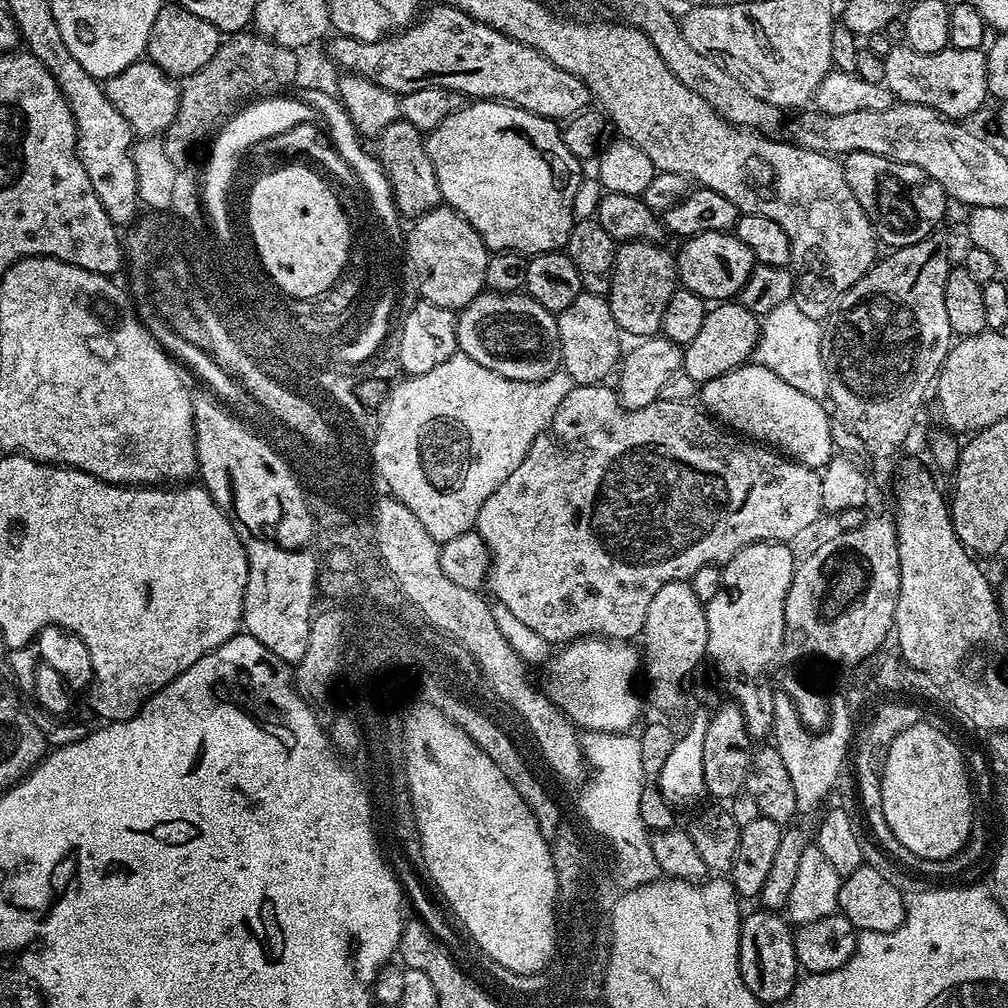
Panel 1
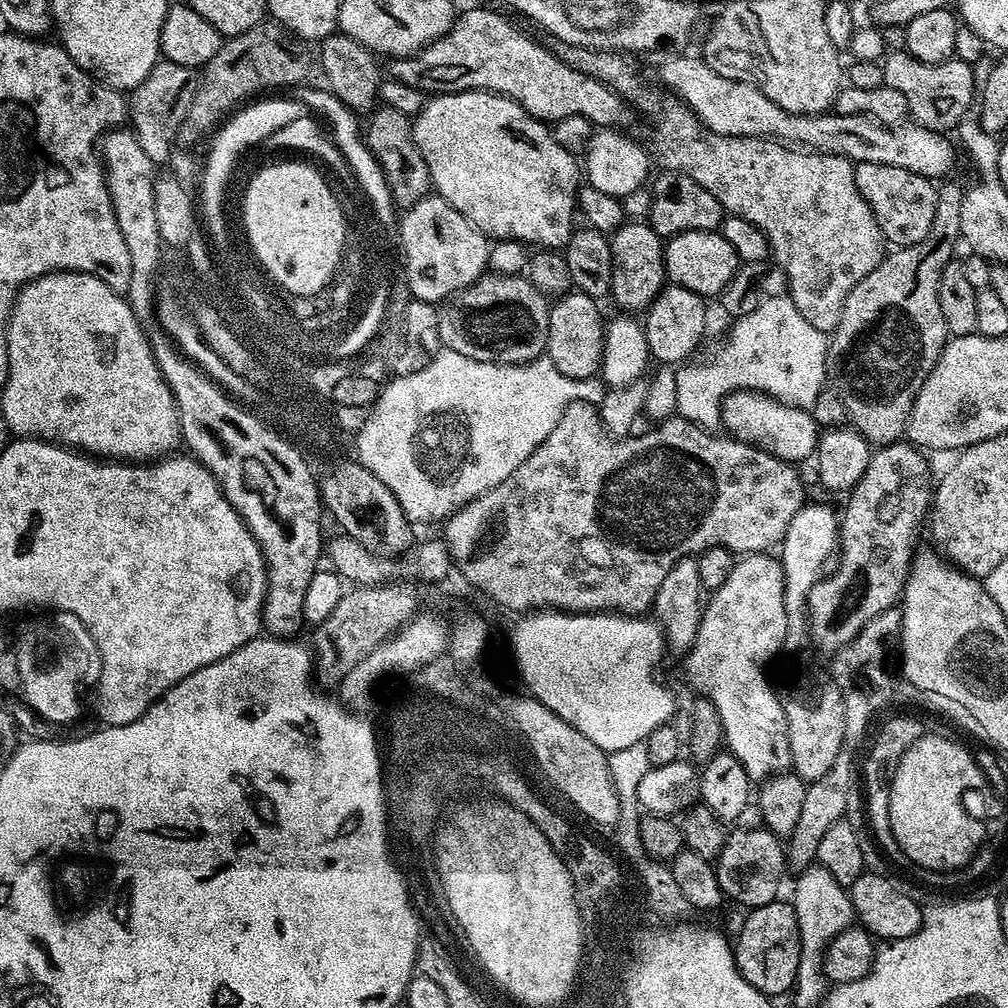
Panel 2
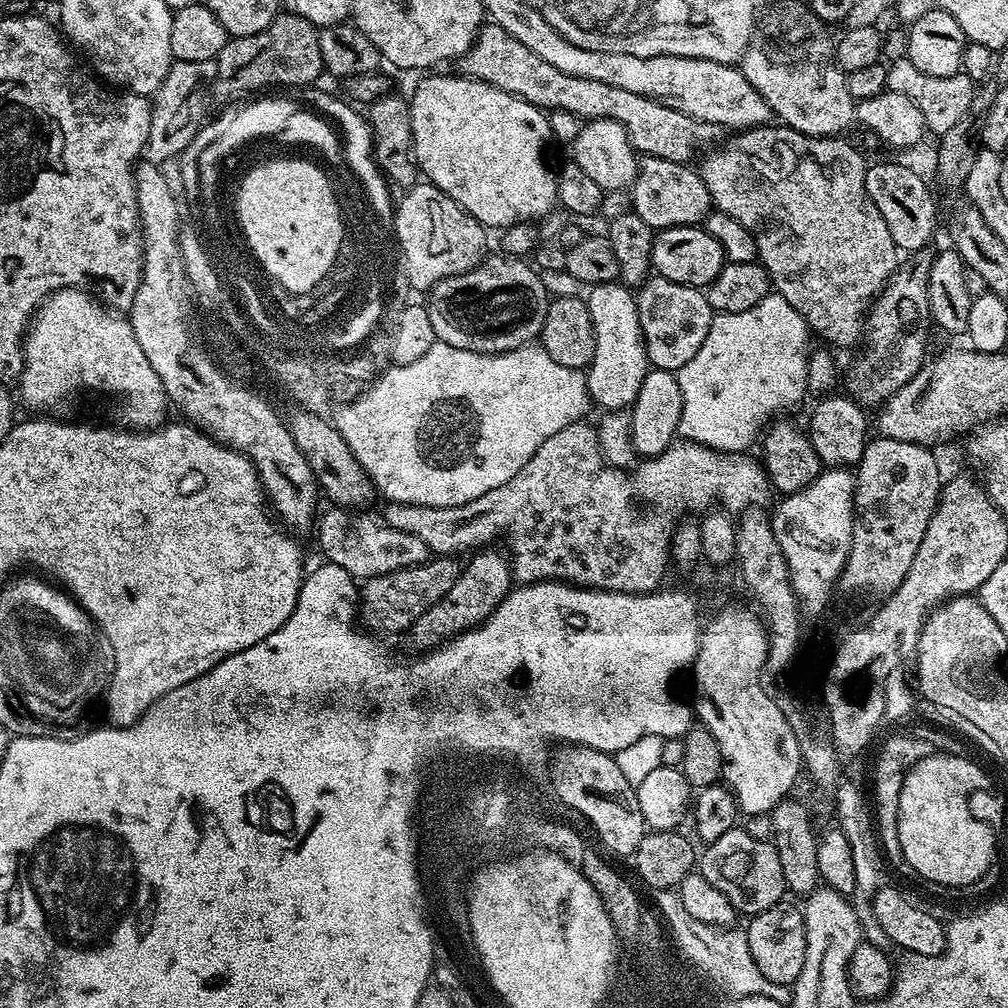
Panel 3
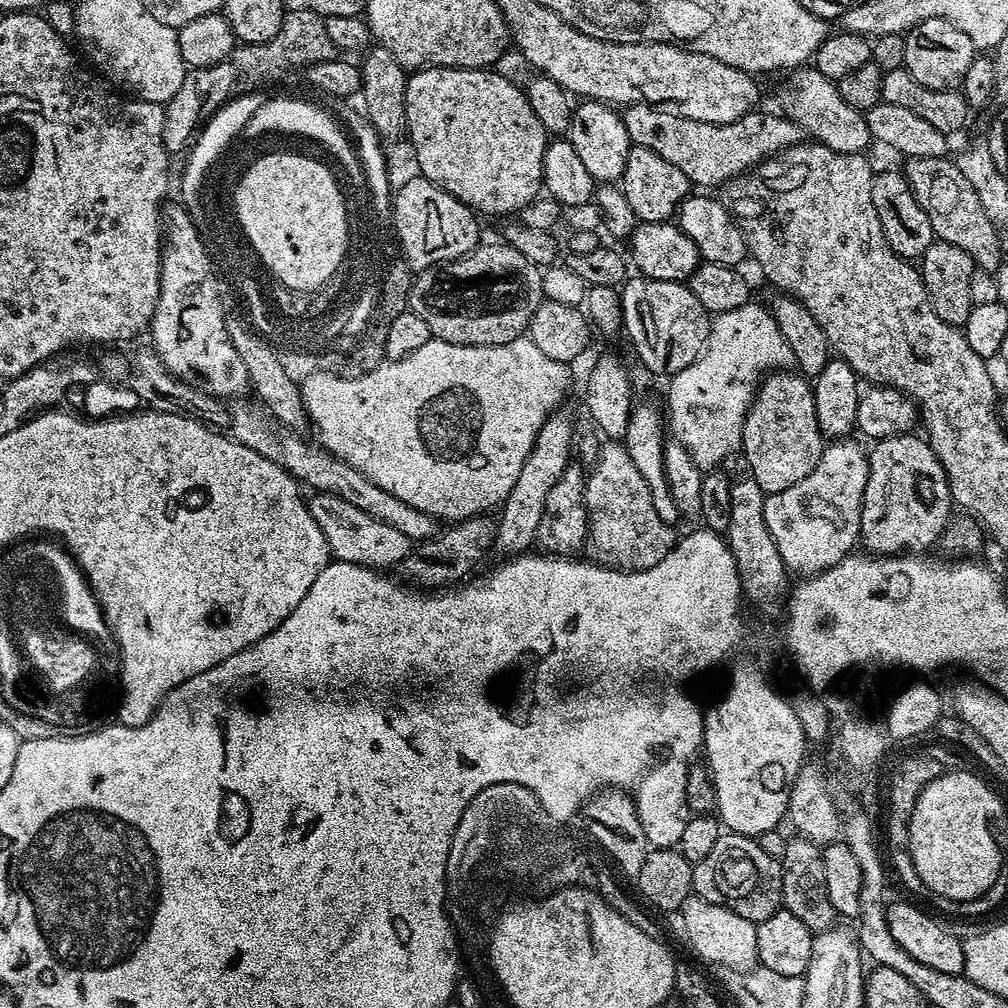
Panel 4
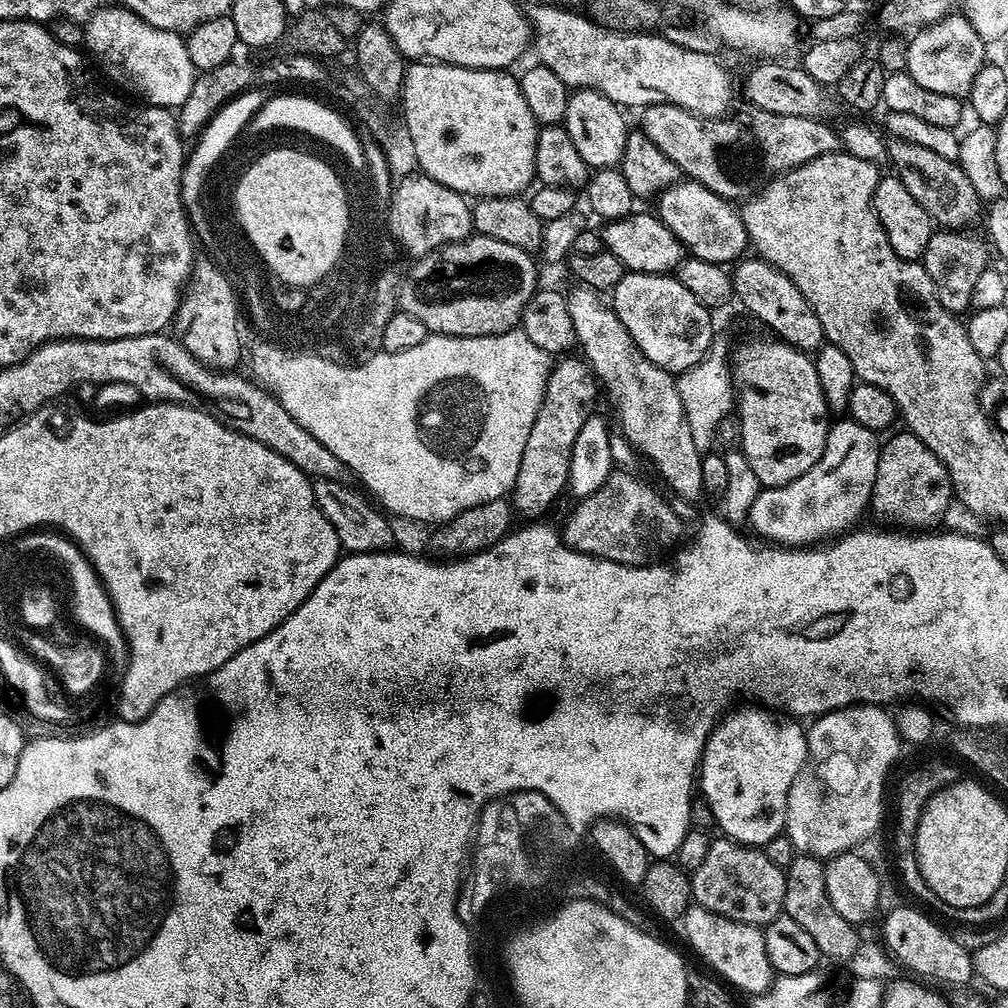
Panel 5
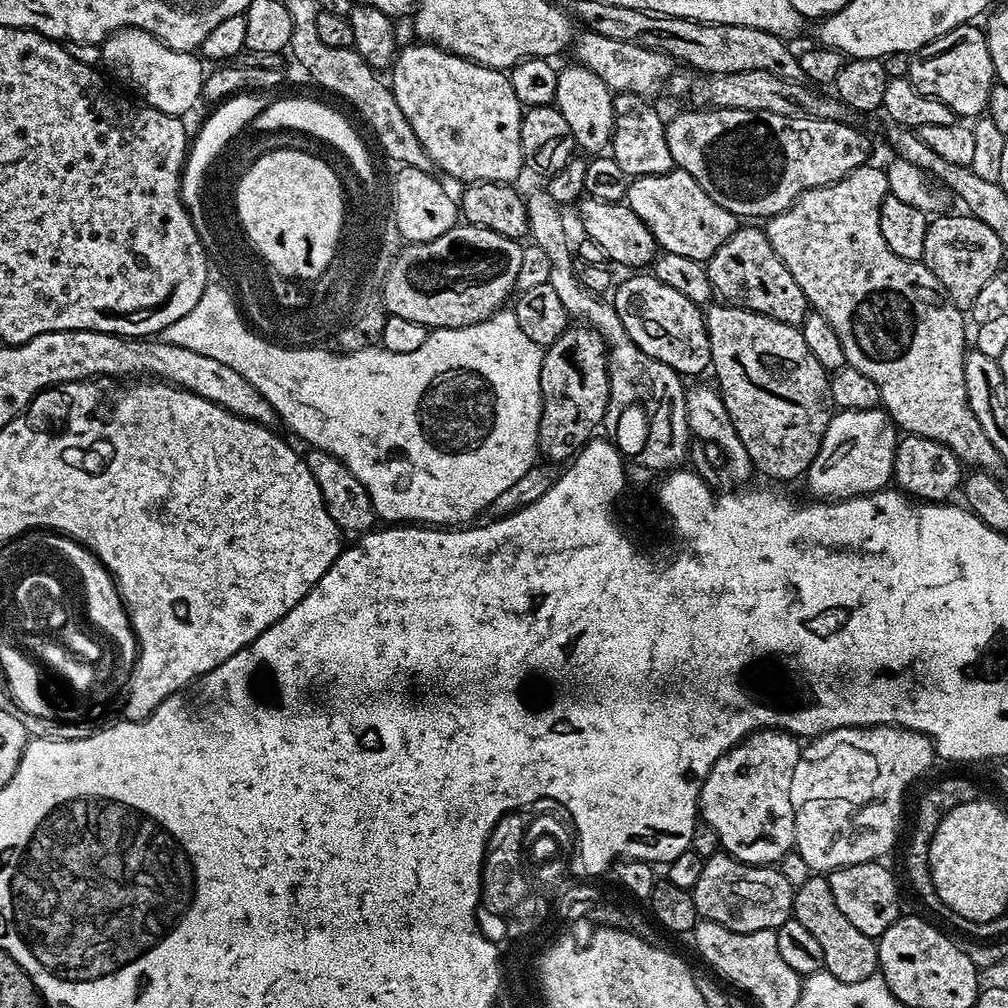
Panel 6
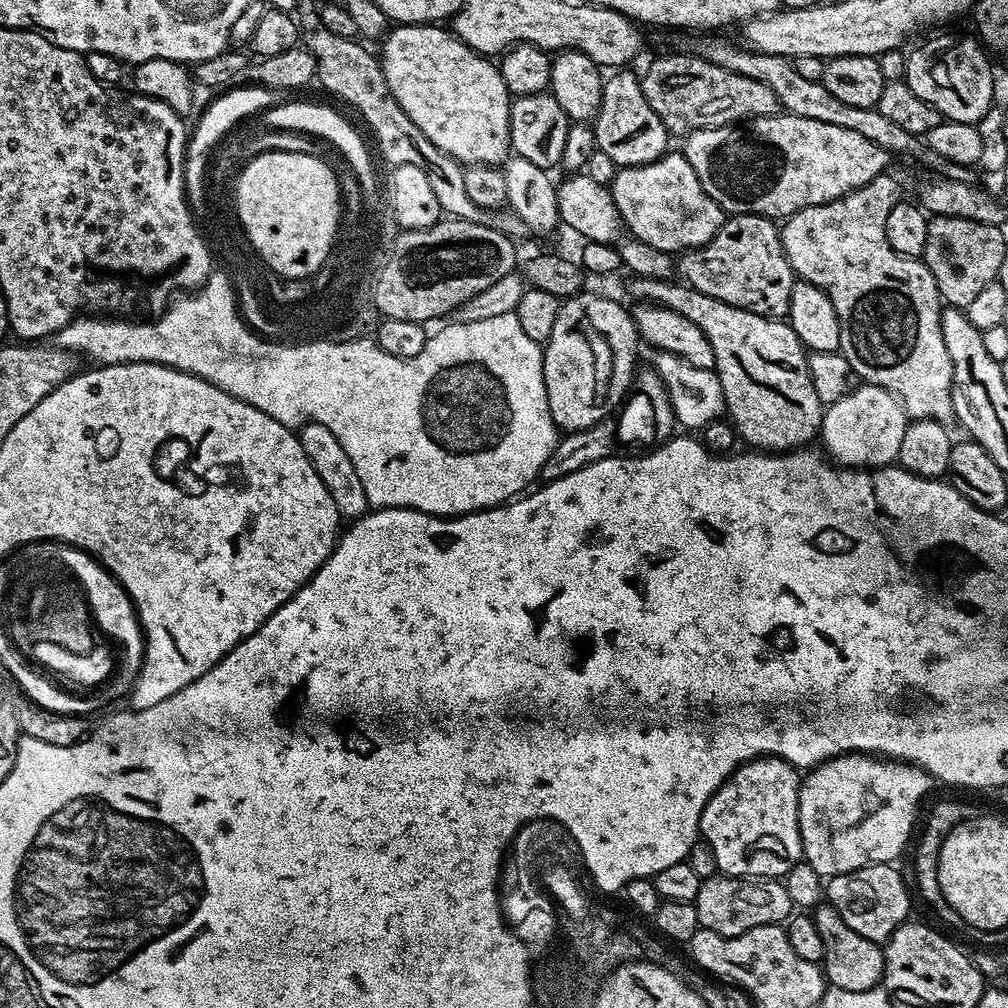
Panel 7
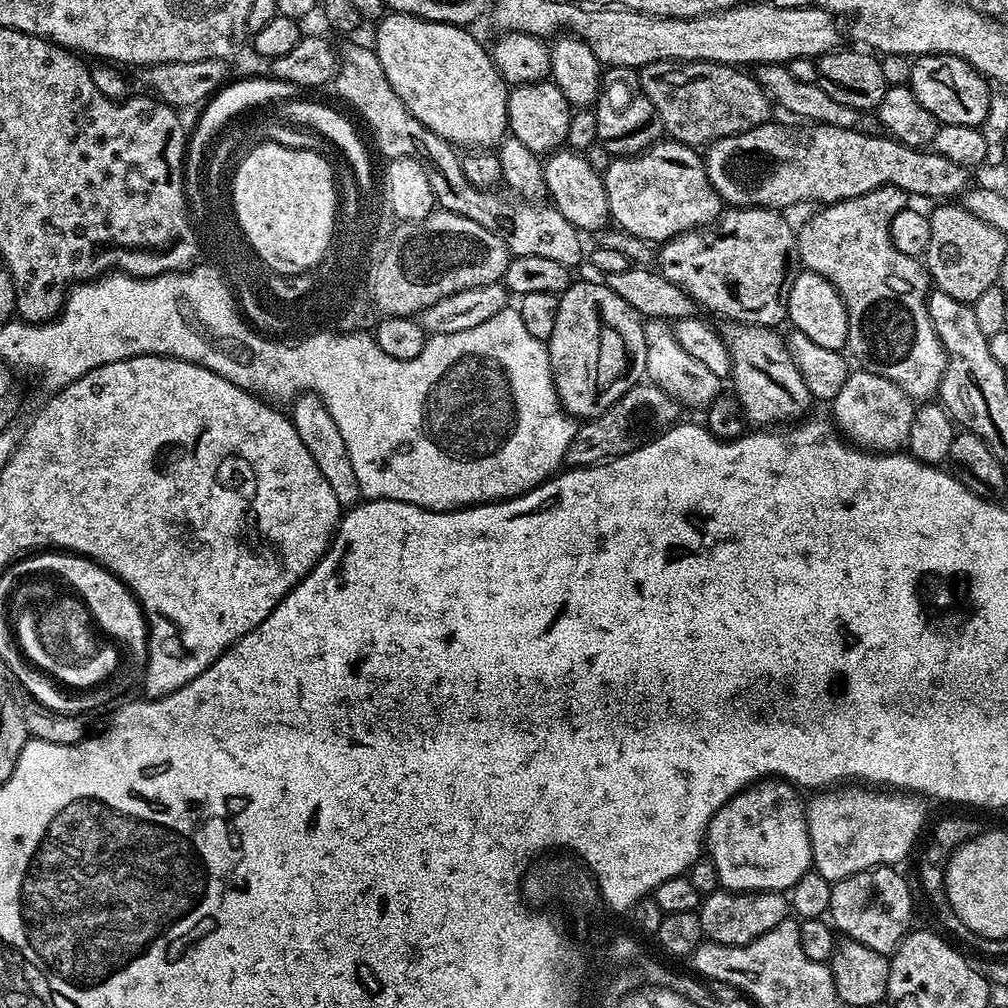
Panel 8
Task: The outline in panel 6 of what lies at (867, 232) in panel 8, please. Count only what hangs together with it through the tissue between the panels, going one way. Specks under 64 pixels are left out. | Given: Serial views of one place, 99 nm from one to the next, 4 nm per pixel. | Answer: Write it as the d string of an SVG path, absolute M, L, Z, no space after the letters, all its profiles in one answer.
M872 167L854 170L837 184L803 192L786 211L767 221L770 246L774 246L774 254L782 258L786 270L794 274L794 282L802 286L802 294L806 294L811 311L822 314L822 318L834 326L834 334L838 334L838 342L842 342L847 367L862 370L862 374L878 386L880 404L897 429L946 446L959 458L961 465L969 469L1000 474L1006 462L1002 454L998 454L994 442L986 438L986 430L982 430L978 418L974 418L966 394L965 313L944 295L938 278L934 278L924 263L898 258L898 254L886 246L880 211L882 202L890 194L888 174L883 167Z

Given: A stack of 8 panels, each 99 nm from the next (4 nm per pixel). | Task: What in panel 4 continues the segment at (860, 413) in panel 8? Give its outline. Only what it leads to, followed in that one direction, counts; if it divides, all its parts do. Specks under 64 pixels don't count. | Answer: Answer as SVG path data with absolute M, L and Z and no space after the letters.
M842 438L829 443L810 474L800 482L765 497L763 517L767 529L778 546L778 552L783 558L786 568L793 573L806 576L824 572L830 566L836 565L846 555L849 555L857 545L860 537L861 506L865 496L866 482L869 478L868 458L865 449L861 449L853 439Z

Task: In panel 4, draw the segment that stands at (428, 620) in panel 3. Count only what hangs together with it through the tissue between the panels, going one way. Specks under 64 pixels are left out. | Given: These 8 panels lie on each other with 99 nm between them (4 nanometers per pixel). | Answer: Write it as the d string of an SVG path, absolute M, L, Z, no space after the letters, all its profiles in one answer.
M553 410L546 418L542 430L538 430L538 438L534 438L534 446L530 454L526 454L526 462L522 462L522 470L518 474L518 482L510 490L502 507L496 523L495 551L501 552L501 557L511 558L529 551L528 547L536 544L538 522L542 522L542 514L546 510L546 498L558 478L570 466L568 460L574 456L574 436L572 440L572 416L564 410Z

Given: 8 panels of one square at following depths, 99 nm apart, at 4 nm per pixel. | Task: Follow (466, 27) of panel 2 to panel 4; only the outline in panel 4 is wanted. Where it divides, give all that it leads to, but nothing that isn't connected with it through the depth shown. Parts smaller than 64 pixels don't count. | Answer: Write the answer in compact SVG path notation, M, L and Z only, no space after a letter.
M629 104L622 115L633 144L646 146L646 150L654 150L666 162L678 166L693 186L701 184L704 187L701 189L712 190L715 184L723 186L736 176L751 172L777 152L801 143L802 129L794 121L783 114L775 116L772 112L760 111L750 111L729 124L698 122L681 116L679 111L654 104Z

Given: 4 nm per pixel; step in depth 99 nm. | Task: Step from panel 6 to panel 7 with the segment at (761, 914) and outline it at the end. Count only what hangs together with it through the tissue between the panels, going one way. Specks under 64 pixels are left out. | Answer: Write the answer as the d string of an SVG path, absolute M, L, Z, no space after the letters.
M723 874L701 883L695 906L699 927L714 930L714 934L723 936L746 934L746 930L754 930L754 926L784 924L794 912L790 894L786 894L786 886L779 879L754 880Z

